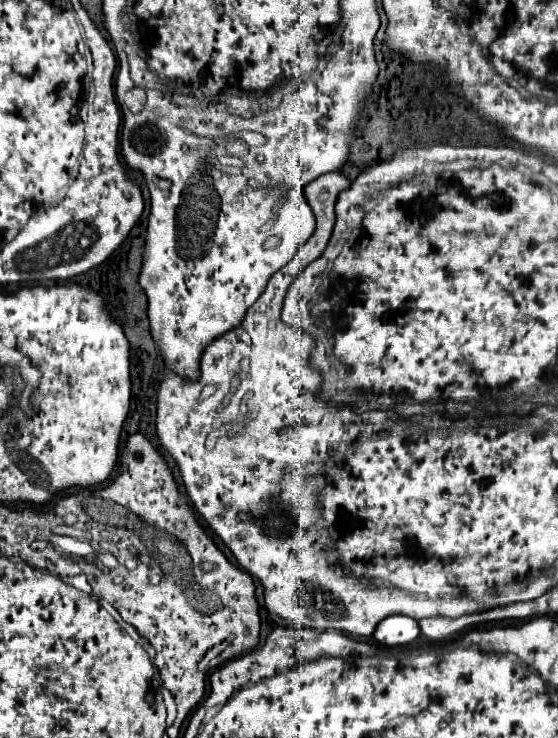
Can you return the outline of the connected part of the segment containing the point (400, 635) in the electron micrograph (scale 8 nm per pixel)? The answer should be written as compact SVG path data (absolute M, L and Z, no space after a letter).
M394 614L384 618L376 626L374 638L384 646L404 646L416 640L418 634L420 634L420 626L416 620L402 614Z

